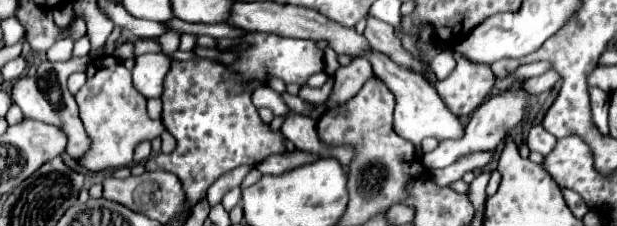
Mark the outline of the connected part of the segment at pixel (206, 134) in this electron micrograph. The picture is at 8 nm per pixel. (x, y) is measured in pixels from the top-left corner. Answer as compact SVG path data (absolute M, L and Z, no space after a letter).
M253 32L244 38L230 40L226 38L216 40L220 50L226 50L230 46L239 46L242 43L248 44L246 50L240 52L240 58L230 64L230 66L216 66L216 62L210 62L206 58L196 58L190 62L172 62L170 74L164 80L164 94L162 94L162 120L168 128L168 132L174 134L176 138L176 150L172 154L158 154L150 156L146 160L146 170L166 170L172 172L180 178L182 188L186 190L186 202L190 202L190 210L206 198L208 188L226 172L238 168L238 166L258 166L264 162L268 156L274 154L284 154L286 152L286 136L280 130L273 132L270 124L262 122L258 116L256 106L250 100L250 94L256 86L266 84L270 76L278 76L286 84L296 82L296 84L306 84L306 80L324 70L324 54L322 50L316 48L312 40L294 40L294 38L281 37L271 33Z

